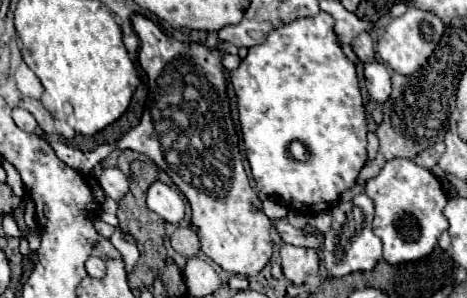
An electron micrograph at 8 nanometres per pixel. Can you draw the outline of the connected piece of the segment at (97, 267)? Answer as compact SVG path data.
M91 255L91 257L85 261L85 269L87 269L89 277L103 277L103 271L105 271L103 261L101 261L99 257L95 257L95 255Z

